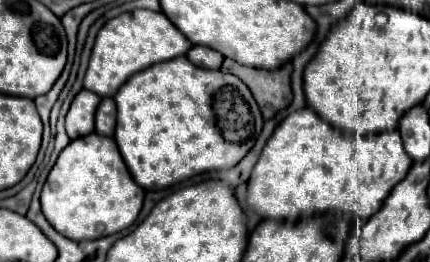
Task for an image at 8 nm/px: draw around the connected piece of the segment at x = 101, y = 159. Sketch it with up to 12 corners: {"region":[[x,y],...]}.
{"region":[[113,138],[59,154],[41,192],[71,240],[131,226],[145,190]]}

